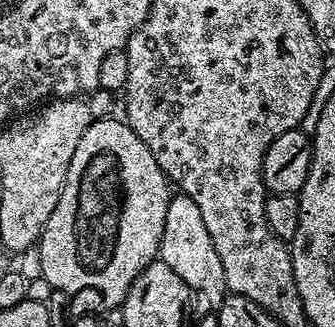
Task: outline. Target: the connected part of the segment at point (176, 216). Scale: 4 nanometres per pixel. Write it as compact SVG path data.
M184 195L170 196L159 260L167 263L167 267L171 267L171 271L175 271L183 283L187 283L194 298L200 299L205 293L227 293L219 251L215 251L215 243L211 243L211 231L207 231L207 223L203 223L203 215L195 199Z

